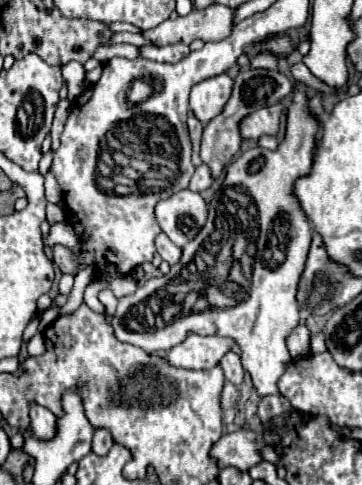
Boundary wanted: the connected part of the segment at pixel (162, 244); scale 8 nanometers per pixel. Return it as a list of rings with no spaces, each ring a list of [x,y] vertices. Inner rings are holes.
[[[160,233],[160,235],[156,237],[156,249],[158,249],[158,253],[162,255],[162,259],[168,261],[170,265],[178,263],[180,257],[182,257],[182,249],[176,247],[164,233]]]

